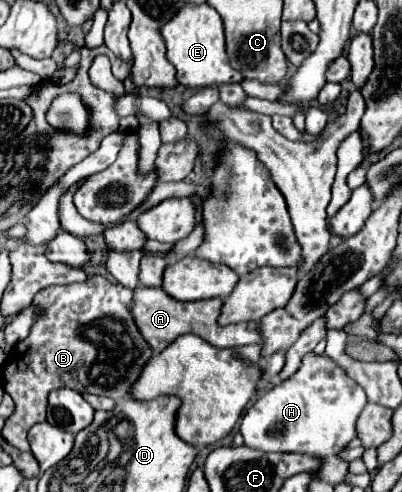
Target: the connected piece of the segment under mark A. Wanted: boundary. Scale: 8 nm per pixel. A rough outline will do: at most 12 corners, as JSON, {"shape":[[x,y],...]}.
{"shape":[[134,288],[130,312],[154,352],[182,334],[216,348],[258,344],[256,324],[218,326],[222,300]]}

